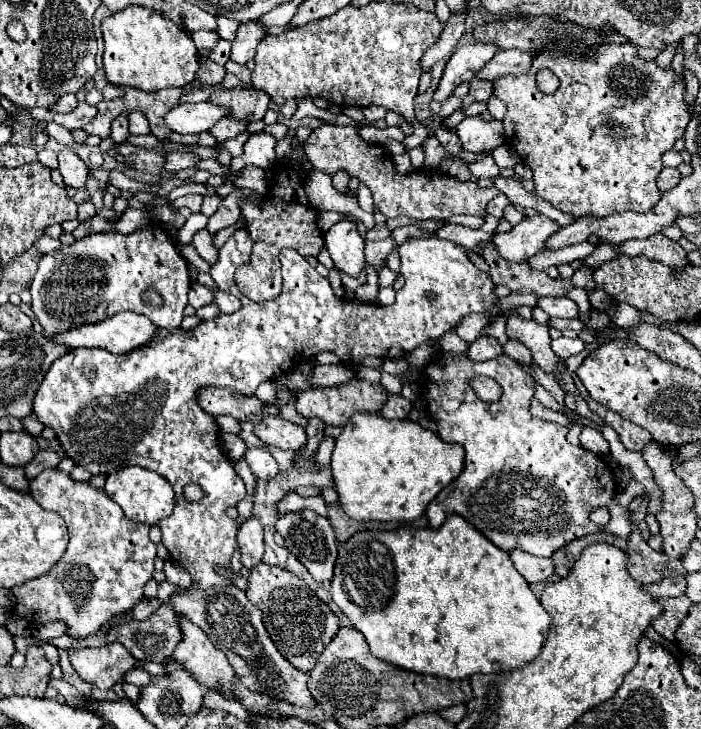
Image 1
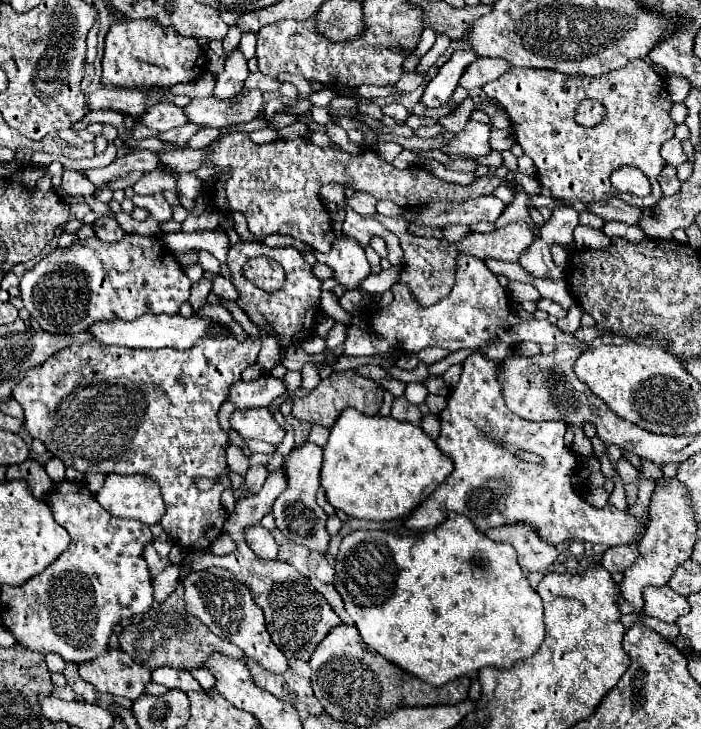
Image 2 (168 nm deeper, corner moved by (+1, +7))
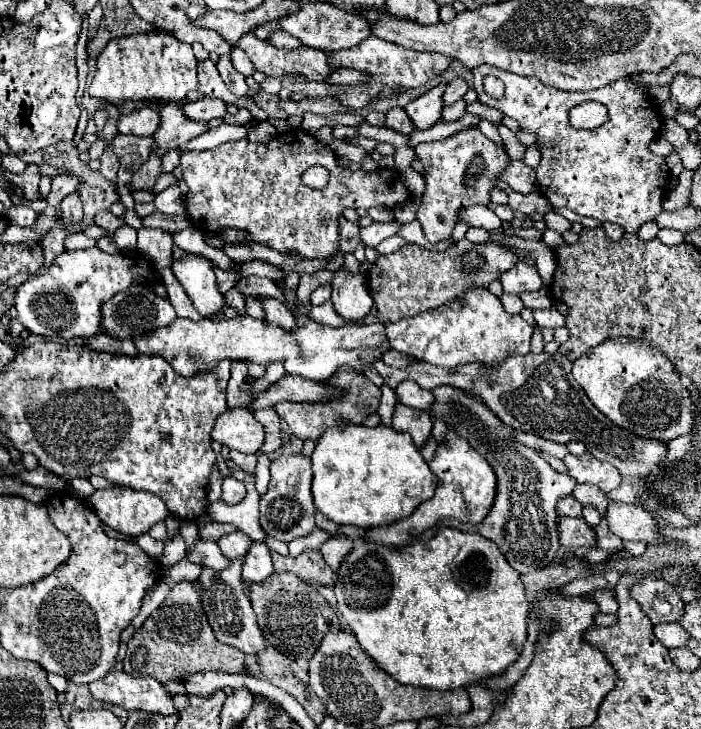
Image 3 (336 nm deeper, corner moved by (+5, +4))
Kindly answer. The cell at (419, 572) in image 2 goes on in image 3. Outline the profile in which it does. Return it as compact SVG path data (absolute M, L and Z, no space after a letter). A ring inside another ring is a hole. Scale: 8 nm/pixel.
M439 528L431 540L405 548L361 540L337 568L333 590L337 608L361 648L401 684L431 690L469 686L475 680L505 672L519 658L527 638L529 602L519 574L509 566L497 544L455 528Z

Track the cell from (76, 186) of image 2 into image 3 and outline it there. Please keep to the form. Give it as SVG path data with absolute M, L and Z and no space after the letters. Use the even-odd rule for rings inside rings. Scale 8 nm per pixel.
M71 192L69 196L65 196L63 202L61 202L61 208L63 208L63 220L67 224L81 222L83 210L81 210L81 200L79 200L79 194L77 192Z

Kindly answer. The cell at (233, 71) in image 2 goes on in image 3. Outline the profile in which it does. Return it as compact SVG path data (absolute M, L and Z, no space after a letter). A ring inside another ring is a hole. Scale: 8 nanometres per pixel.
M201 98L195 104L185 104L183 112L185 116L191 116L191 120L209 122L213 118L223 118L227 112L227 104L221 98Z

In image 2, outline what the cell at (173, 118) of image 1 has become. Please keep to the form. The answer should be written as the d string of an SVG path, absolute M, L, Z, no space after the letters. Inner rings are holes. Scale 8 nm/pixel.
M165 101L165 103L157 103L151 109L147 109L141 123L149 129L155 129L155 131L169 131L169 129L185 125L187 117L185 117L183 109Z

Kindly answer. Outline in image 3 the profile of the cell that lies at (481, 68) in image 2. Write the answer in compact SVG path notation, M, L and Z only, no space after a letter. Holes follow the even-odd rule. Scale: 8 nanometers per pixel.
M457 76L457 78L447 86L447 90L445 90L445 94L443 94L443 100L445 100L445 104L449 106L449 104L457 102L459 98L463 98L465 92L467 92L467 82L465 82L461 76Z

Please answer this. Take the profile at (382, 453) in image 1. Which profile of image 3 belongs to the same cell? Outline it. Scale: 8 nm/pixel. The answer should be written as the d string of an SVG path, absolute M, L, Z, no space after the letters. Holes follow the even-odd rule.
M339 422L325 430L317 440L311 454L313 460L313 500L317 510L321 510L329 520L337 524L353 524L359 528L375 528L383 524L393 524L409 516L419 504L429 500L437 488L437 476L431 472L429 464L423 460L413 438L405 432L397 432L389 426L367 428L361 424Z

